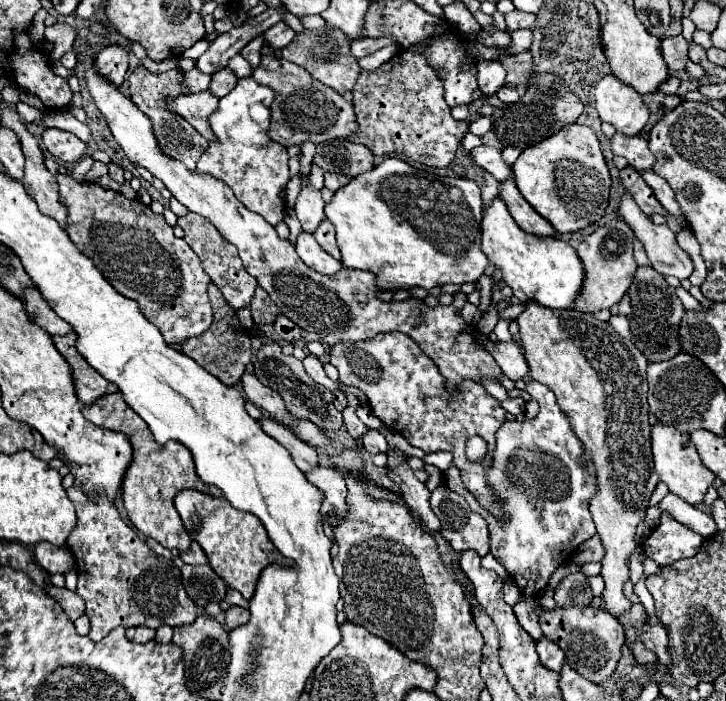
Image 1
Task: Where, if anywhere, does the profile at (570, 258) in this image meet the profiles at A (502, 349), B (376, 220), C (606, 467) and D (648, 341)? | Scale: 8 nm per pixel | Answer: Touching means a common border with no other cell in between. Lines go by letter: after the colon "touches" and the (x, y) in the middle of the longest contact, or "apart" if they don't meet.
A: apart
B: touches (480, 238)
C: touches (547, 306)
D: apart

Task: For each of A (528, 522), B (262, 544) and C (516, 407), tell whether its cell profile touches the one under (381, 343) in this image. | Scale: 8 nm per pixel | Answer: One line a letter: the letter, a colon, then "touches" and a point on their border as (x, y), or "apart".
A: touches (479, 503)
B: apart
C: touches (503, 407)

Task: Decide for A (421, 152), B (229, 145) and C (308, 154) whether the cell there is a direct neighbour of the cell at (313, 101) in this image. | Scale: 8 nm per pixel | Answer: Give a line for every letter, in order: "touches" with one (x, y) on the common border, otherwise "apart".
A: touches (356, 120)
B: touches (271, 111)
C: touches (310, 141)

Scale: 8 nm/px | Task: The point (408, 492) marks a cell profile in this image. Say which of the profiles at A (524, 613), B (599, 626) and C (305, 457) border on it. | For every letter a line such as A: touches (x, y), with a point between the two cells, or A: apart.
A: apart
B: apart
C: apart

